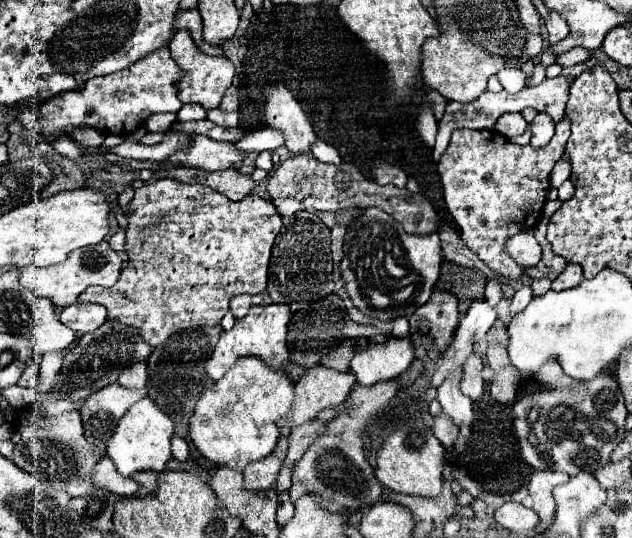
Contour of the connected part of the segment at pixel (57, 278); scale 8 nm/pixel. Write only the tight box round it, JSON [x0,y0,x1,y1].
[19,240,123,308]

